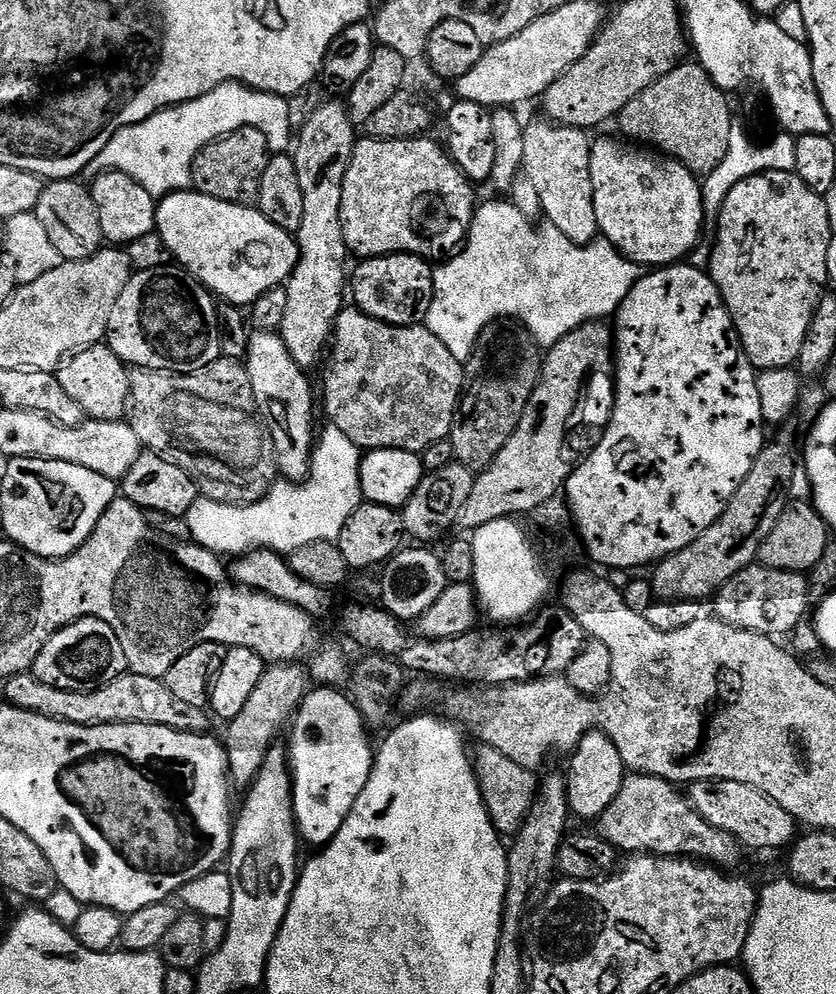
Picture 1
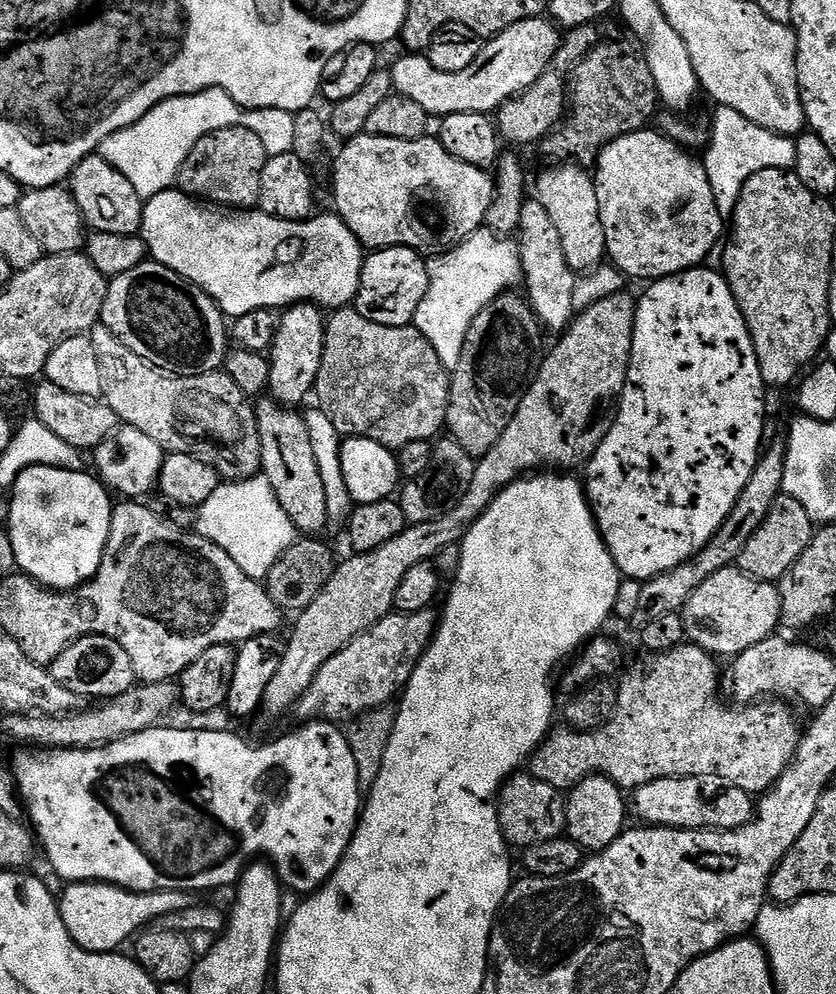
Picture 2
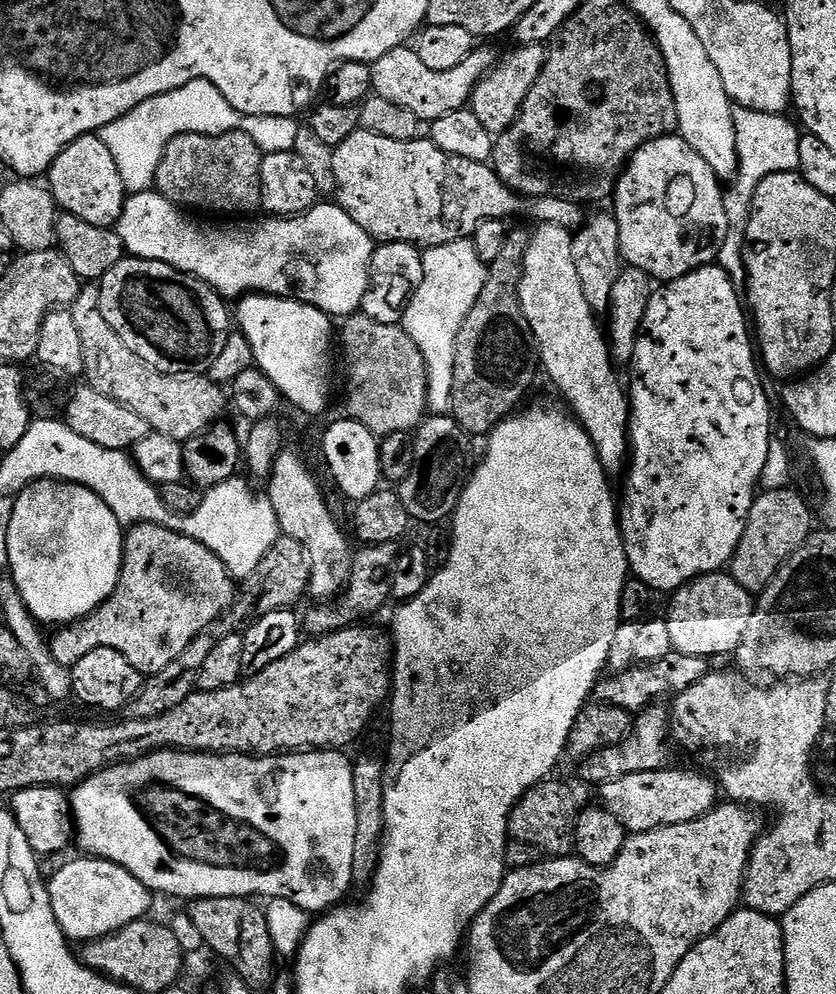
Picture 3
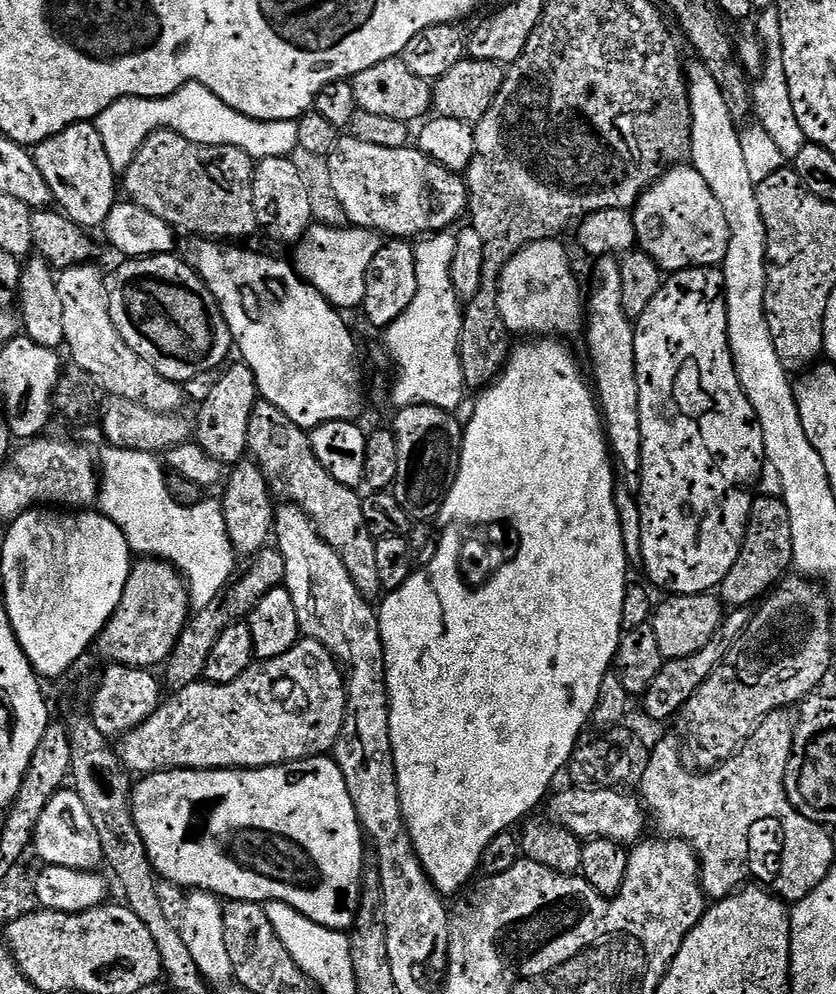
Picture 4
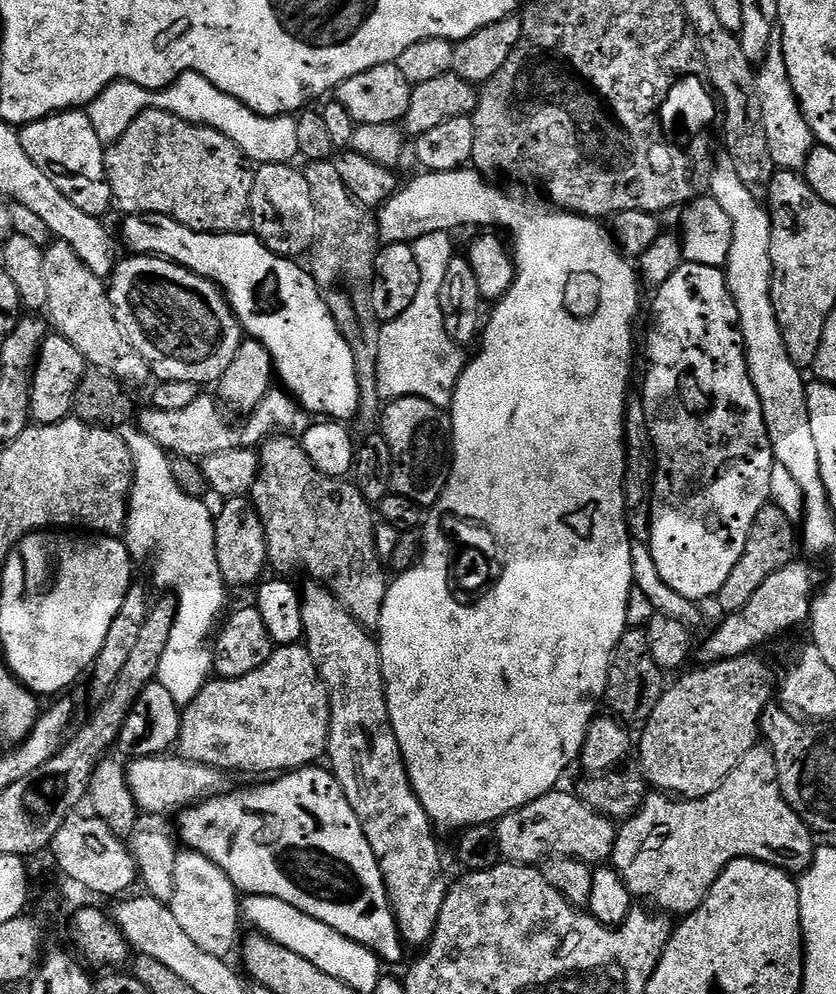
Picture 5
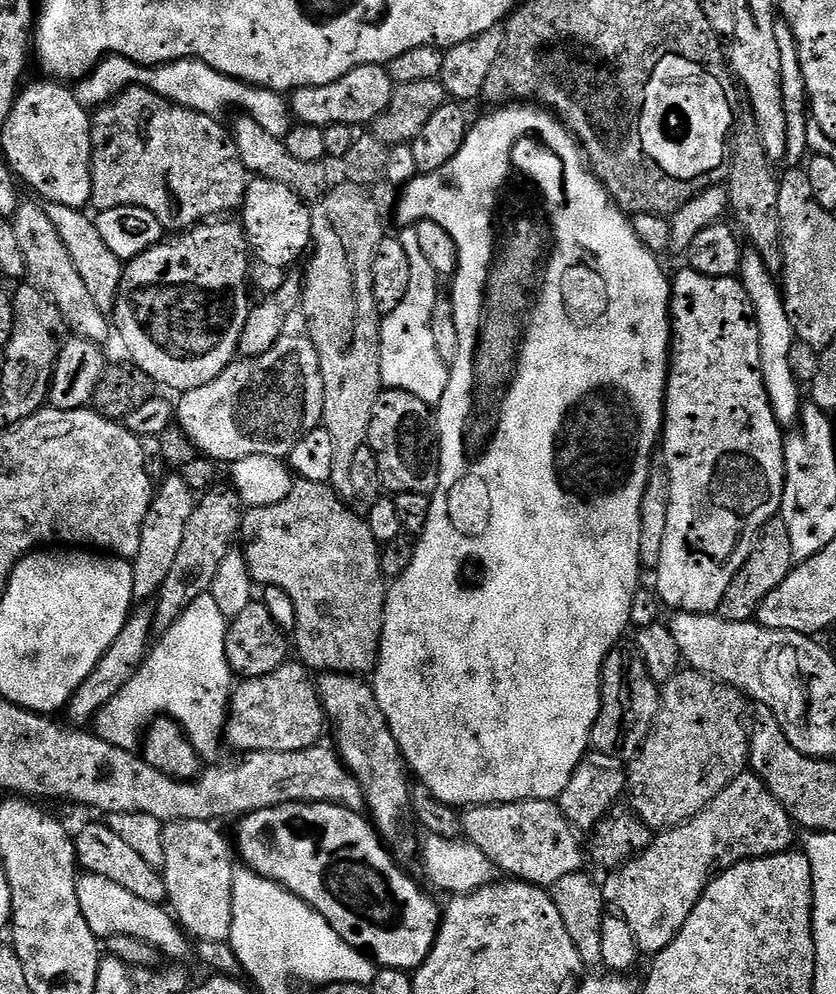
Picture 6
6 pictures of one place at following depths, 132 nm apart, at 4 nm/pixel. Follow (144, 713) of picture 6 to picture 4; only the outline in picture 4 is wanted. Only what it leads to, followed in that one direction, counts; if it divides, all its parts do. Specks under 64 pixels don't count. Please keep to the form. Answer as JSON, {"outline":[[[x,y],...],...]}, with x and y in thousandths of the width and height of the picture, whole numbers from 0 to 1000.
{"outline":[[[124,449],[117,455],[117,478],[120,480],[118,514],[123,515],[148,535],[153,550],[167,561],[193,561],[207,567],[215,578],[225,585],[225,601],[231,613],[238,614],[251,610],[256,602],[273,591],[283,574],[285,556],[279,548],[278,539],[273,535],[273,526],[268,520],[268,512],[254,501],[245,502],[237,509],[218,509],[203,501],[201,481],[197,472],[185,458],[165,453],[146,453]]]}

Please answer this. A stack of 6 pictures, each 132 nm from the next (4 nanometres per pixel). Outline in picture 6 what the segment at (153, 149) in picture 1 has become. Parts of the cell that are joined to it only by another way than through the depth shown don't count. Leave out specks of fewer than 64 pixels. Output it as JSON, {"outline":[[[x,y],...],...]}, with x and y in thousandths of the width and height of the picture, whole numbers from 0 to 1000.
{"outline":[[[128,55],[112,71],[98,80],[90,81],[89,92],[99,109],[114,111],[132,101],[138,101],[152,89],[170,88],[189,95],[194,99],[217,105],[233,113],[248,117],[262,118],[272,109],[283,109],[295,120],[309,123],[313,131],[339,138],[347,128],[347,105],[334,93],[324,93],[322,89],[305,89],[289,80],[281,80],[240,60],[209,60],[202,64],[188,64],[184,68],[175,68],[163,64],[150,56]]]}

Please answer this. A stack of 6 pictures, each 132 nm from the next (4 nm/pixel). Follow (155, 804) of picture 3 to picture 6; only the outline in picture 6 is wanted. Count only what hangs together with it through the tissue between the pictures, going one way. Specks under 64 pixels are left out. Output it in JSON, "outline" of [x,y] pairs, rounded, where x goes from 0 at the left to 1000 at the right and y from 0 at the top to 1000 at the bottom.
{"outline":[[[339,809],[337,811],[328,811],[318,815],[309,815],[299,817],[295,821],[286,826],[287,834],[282,837],[282,845],[280,843],[281,852],[287,852],[287,861],[291,872],[298,873],[301,877],[307,877],[313,883],[327,885],[329,889],[335,889],[344,896],[352,898],[361,907],[366,907],[380,920],[385,920],[385,924],[390,924],[390,928],[395,928],[395,932],[407,943],[415,948],[420,954],[426,954],[433,959],[439,960],[455,974],[476,974],[483,978],[492,979],[501,974],[504,968],[514,960],[514,956],[522,947],[522,941],[526,935],[526,923],[529,921],[528,910],[522,910],[505,894],[498,890],[498,885],[493,881],[487,881],[481,874],[474,870],[474,865],[463,857],[461,846],[452,840],[449,832],[432,818],[420,817],[417,813],[409,812],[408,809]]]}

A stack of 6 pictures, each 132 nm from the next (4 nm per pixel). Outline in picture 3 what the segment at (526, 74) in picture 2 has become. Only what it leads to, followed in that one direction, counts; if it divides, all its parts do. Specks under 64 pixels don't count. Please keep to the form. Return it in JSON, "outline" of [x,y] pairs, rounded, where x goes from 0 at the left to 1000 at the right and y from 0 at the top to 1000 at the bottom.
{"outline":[[[480,46],[457,54],[457,58],[444,61],[445,93],[462,99],[462,103],[471,103],[471,107],[486,107],[490,115],[495,115],[504,123],[516,123],[529,119],[529,115],[547,113],[565,100],[565,91],[581,73],[589,71],[596,63],[584,48],[571,47],[543,70],[525,72],[514,70],[500,58],[496,47]]]}

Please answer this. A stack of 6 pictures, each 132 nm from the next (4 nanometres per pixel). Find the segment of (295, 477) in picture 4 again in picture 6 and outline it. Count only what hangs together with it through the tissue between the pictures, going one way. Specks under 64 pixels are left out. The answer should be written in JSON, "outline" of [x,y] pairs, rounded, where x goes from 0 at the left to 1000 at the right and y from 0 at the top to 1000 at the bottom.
{"outline":[[[355,482],[350,486],[347,495],[342,497],[342,501],[337,501],[337,505],[328,505],[328,509],[298,511],[293,514],[292,526],[289,528],[289,547],[292,543],[289,554],[297,566],[297,572],[303,585],[307,589],[342,594],[342,598],[347,598],[347,606],[352,606],[352,614],[354,615],[352,656],[353,659],[354,656],[359,659],[355,660],[358,667],[378,678],[408,676],[415,680],[435,682],[441,678],[449,677],[450,667],[455,661],[455,647],[457,646],[457,638],[459,637],[459,611],[464,605],[465,589],[461,585],[457,577],[457,569],[455,568],[456,548],[450,546],[447,537],[443,537],[443,529],[439,522],[432,516],[429,519],[428,516],[420,515],[411,507],[415,507],[413,500],[406,499],[396,486],[386,487],[385,485]]]}

